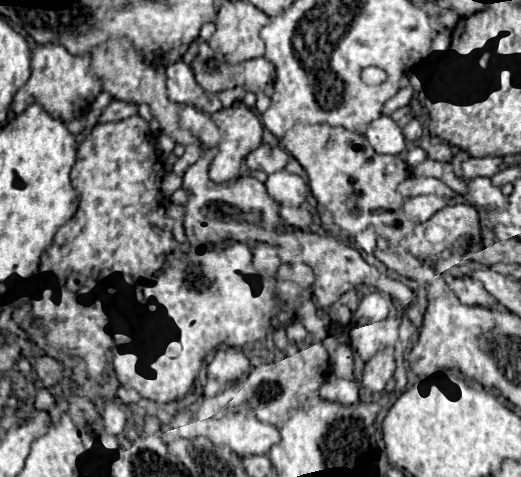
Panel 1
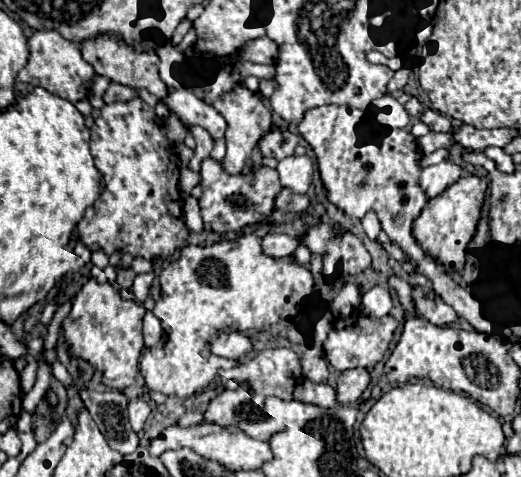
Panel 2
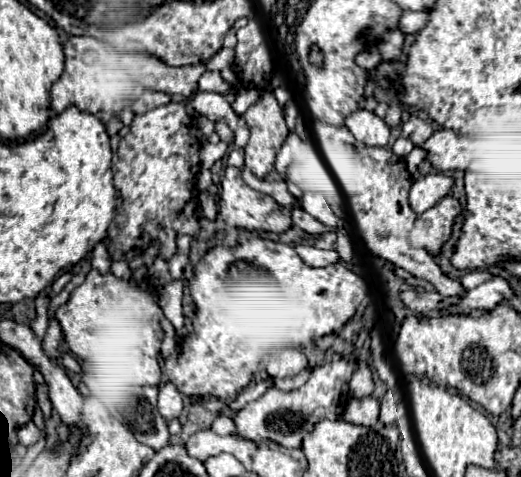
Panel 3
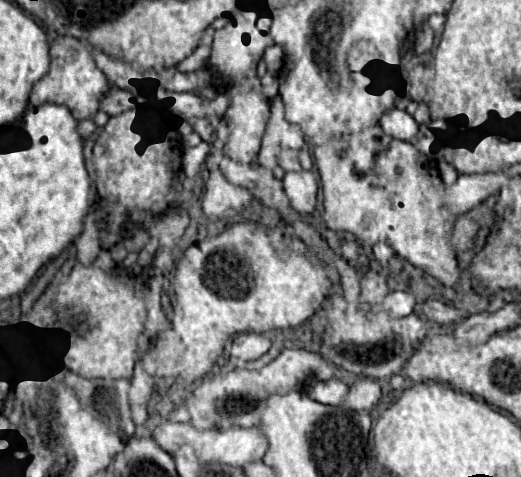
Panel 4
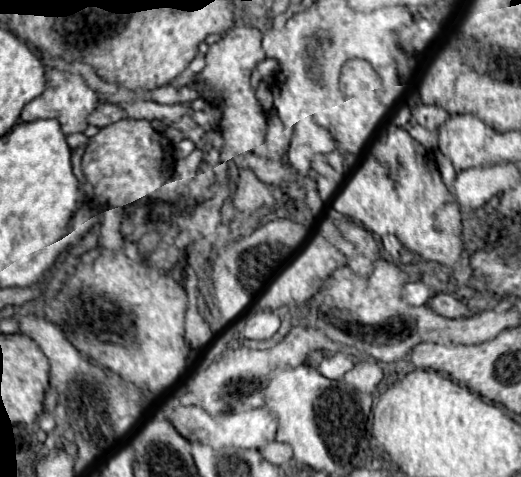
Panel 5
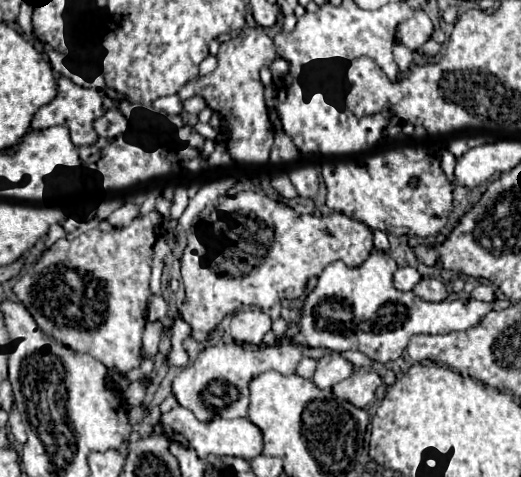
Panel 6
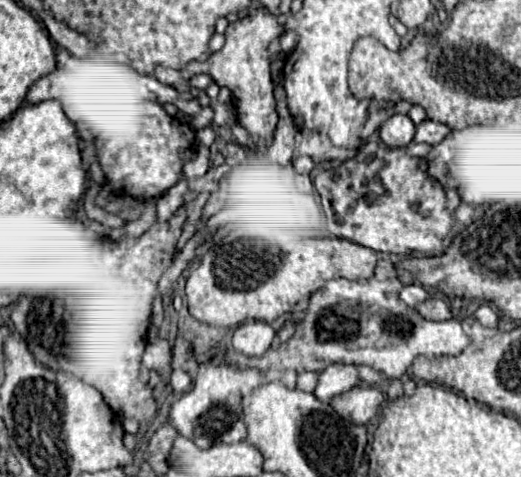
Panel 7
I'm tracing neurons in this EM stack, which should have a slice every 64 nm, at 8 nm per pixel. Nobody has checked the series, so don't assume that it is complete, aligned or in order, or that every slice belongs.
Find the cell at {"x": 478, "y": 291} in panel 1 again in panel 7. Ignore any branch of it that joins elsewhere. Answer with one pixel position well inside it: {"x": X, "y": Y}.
{"x": 432, "y": 310}

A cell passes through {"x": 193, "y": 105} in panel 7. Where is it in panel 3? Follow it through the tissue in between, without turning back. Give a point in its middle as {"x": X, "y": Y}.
{"x": 226, "y": 135}

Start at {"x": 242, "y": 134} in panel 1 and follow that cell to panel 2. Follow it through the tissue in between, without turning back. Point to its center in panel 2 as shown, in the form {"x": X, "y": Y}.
{"x": 249, "y": 120}

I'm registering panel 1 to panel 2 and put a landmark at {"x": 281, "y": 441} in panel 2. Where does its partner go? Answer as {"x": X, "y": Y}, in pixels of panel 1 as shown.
{"x": 286, "y": 423}

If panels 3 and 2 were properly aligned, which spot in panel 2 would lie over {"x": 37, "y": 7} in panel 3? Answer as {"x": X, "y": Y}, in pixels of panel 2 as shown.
{"x": 4, "y": 4}

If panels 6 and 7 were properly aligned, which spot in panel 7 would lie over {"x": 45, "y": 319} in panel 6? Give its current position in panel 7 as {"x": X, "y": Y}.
{"x": 41, "y": 348}

